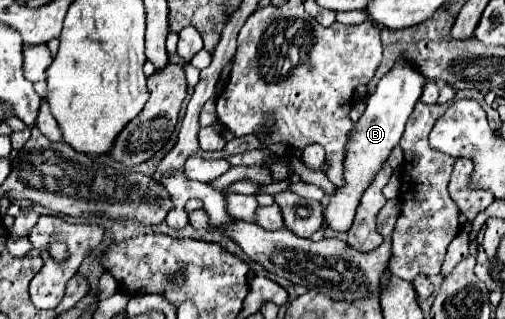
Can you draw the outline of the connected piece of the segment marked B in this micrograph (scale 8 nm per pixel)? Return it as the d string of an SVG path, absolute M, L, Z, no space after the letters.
M399 57L399 61L393 63L389 73L381 77L377 89L367 97L367 109L361 115L361 119L355 123L355 133L351 133L351 141L345 149L345 185L337 189L337 193L331 197L325 209L325 221L331 229L347 231L351 227L363 191L371 185L383 161L387 161L391 149L399 143L405 123L413 113L415 103L421 97L421 89L425 87L425 81L427 81L425 75L419 73L419 69L411 61Z

